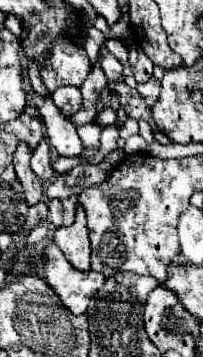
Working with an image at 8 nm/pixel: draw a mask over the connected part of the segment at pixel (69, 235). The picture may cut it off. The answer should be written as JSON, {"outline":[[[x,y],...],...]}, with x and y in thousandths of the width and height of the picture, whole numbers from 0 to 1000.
{"outline":[[[394,574],[374,591],[374,619],[345,636],[276,641],[266,681],[315,709],[335,737],[355,737],[384,759],[443,754],[443,669],[424,641],[424,597]]]}

